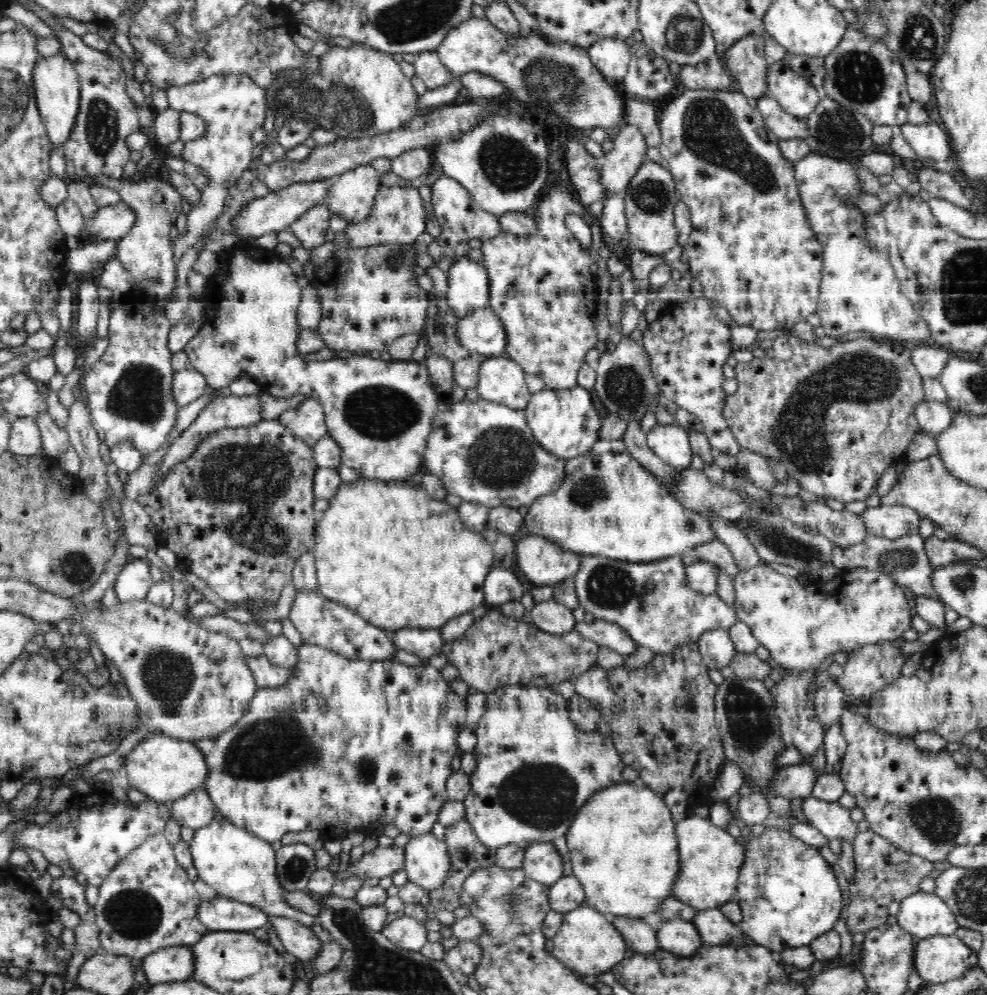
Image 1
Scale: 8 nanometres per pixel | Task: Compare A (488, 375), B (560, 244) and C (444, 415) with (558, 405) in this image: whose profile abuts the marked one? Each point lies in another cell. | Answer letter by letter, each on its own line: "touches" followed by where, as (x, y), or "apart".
A: touches (528, 401)
B: touches (554, 389)
C: touches (537, 441)

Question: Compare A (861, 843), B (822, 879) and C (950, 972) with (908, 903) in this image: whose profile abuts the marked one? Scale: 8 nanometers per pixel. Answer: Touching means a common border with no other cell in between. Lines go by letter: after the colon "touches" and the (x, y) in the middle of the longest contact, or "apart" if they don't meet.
A: touches (908, 895)
B: apart
C: touches (937, 934)

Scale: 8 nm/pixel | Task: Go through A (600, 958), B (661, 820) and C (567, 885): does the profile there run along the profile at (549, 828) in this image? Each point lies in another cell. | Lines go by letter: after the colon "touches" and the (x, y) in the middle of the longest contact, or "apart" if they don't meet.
A: apart
B: touches (587, 801)
C: apart

